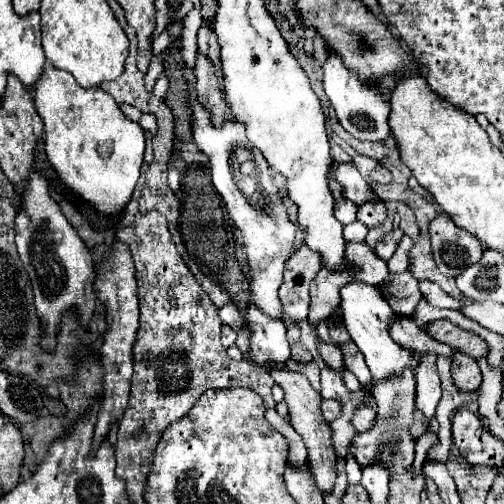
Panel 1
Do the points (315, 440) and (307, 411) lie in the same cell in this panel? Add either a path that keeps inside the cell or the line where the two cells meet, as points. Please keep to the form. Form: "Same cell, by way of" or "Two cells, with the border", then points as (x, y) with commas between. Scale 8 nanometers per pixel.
Same cell, by way of (307, 426)

